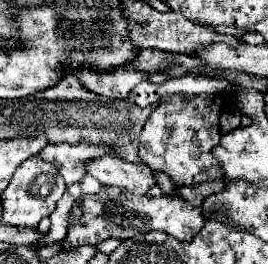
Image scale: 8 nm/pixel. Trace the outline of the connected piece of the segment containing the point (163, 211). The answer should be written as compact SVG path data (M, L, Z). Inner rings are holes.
M106 186L100 194L88 196L82 202L82 208L84 208L82 218L76 224L68 226L66 242L72 248L82 244L100 244L102 240L108 240L108 238L126 240L150 230L166 232L178 238L180 242L192 242L192 238L202 230L206 222L202 216L202 210L188 206L188 202L184 202L182 198L168 198L166 194L162 194L160 198L152 198L148 194L136 196L136 194L128 194L128 190L116 190L112 186Z

